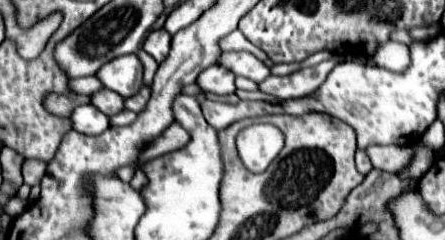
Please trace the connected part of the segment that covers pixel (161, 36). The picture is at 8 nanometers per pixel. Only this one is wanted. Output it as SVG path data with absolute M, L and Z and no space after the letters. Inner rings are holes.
M153 30L153 32L149 32L149 36L143 42L143 50L147 54L151 54L159 64L167 58L169 48L171 48L171 36L165 30Z

